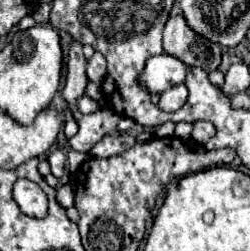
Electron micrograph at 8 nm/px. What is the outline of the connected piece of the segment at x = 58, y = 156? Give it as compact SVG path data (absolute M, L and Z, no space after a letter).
M57 148L57 150L53 150L53 152L47 156L47 160L49 160L49 164L51 164L51 172L53 172L53 176L61 178L63 172L65 172L65 162L67 162L65 152Z

